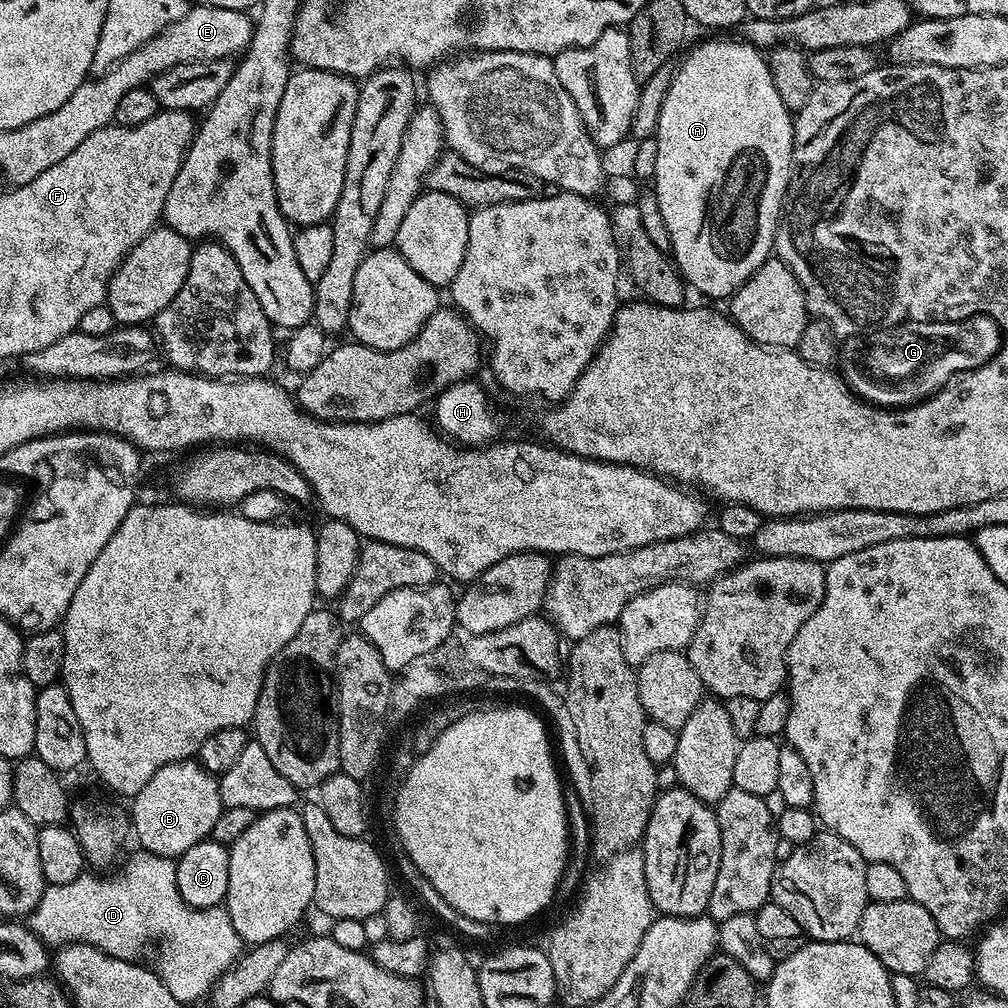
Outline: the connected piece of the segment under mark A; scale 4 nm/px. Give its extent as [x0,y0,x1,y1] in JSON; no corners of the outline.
[654,39,794,302]

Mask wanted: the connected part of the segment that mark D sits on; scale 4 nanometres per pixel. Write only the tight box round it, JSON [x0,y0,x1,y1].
[26,850,246,1006]

